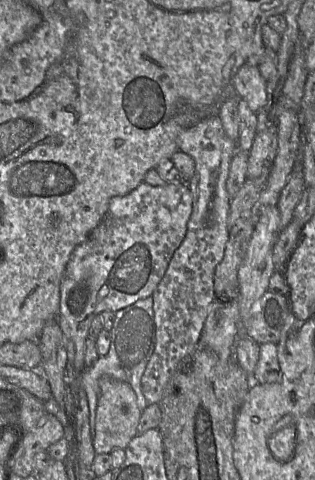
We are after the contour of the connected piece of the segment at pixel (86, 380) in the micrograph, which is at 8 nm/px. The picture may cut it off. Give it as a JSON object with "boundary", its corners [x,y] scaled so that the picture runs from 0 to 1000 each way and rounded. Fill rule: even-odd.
{"boundary":[[[486,619],[435,625],[419,635],[365,650],[365,669],[352,694],[352,717],[343,735],[314,742],[295,763],[270,767],[251,779],[251,796],[270,813],[283,848],[283,885],[292,913],[302,906],[305,852],[317,810],[311,794],[327,781],[406,798],[432,821],[435,842],[451,856],[470,838],[448,813],[448,788],[463,760],[489,731],[495,677],[489,667]]]}

